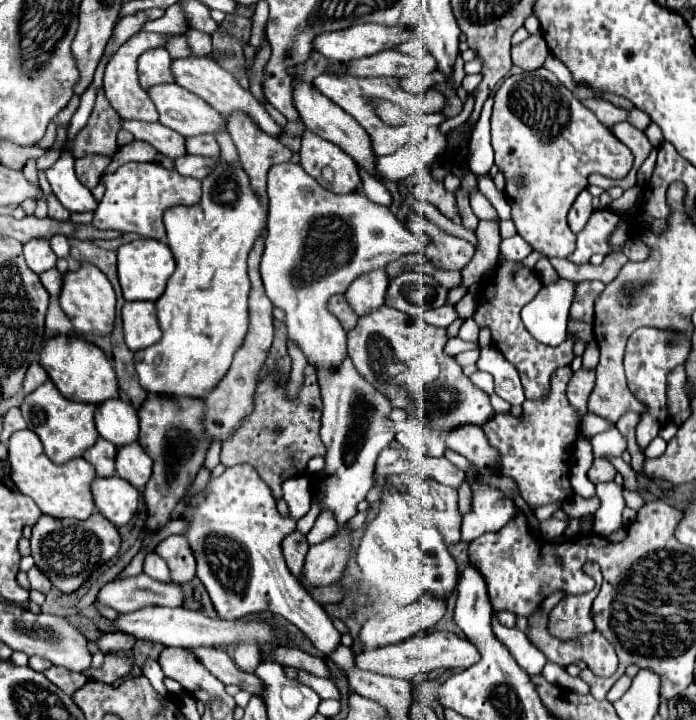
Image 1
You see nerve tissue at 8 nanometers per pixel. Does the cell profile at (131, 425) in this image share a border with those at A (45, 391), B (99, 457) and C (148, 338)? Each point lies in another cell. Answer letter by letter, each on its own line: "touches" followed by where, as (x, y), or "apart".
A: touches (95, 423)
B: touches (108, 440)
C: apart

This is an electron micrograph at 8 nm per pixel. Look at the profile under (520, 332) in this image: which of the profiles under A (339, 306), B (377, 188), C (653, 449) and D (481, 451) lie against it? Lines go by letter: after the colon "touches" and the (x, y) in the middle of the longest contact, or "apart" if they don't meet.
A: apart
B: apart
C: apart
D: apart

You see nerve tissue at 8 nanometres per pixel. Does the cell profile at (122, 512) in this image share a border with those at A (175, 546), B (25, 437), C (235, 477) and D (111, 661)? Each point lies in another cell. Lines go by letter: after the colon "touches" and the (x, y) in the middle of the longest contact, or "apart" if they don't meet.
A: apart
B: touches (92, 494)
C: apart
D: apart

